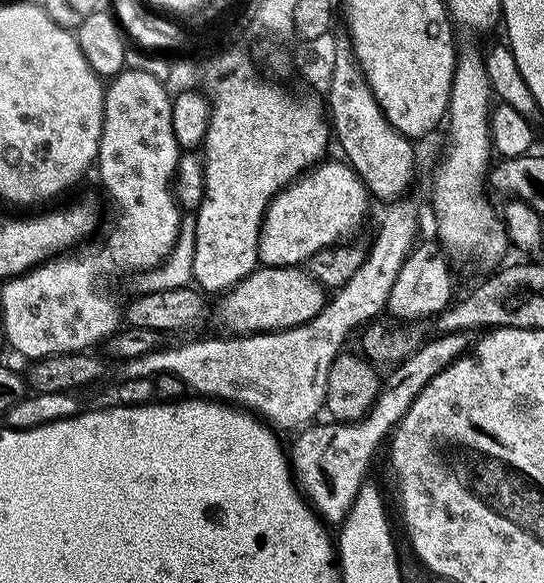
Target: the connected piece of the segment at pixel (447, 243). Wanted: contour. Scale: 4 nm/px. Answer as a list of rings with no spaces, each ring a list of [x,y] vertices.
[[[466,54],[463,58],[461,55],[454,68],[450,103],[446,109],[446,118],[451,121],[450,131],[446,134],[446,155],[439,160],[438,171],[434,174],[434,218],[438,221],[436,238],[451,259],[478,262],[494,268],[503,261],[501,258],[508,251],[508,239],[506,226],[496,213],[496,206],[494,210],[484,194],[492,165],[492,158],[489,158],[492,154],[491,109],[492,91],[485,63],[480,61],[479,55],[478,58],[474,54]]]

